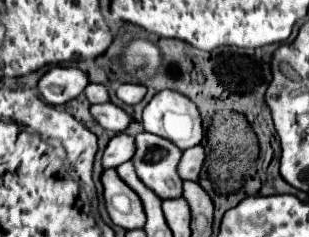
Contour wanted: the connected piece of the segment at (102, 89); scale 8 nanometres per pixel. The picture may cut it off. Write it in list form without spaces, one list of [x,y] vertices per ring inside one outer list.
[[[89,83],[87,89],[85,89],[85,95],[91,103],[107,103],[109,101],[109,93],[107,93],[107,87],[105,85],[99,85],[99,83]]]

